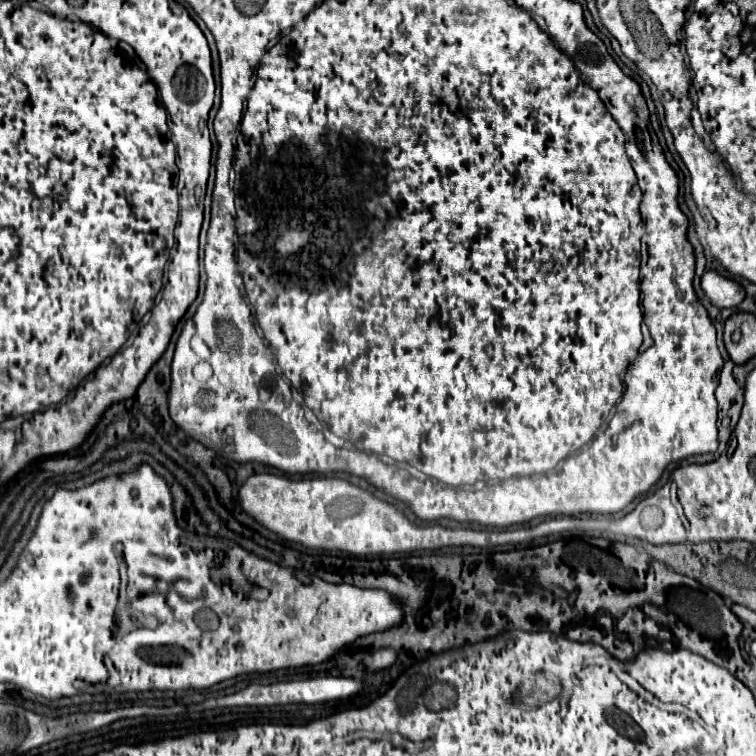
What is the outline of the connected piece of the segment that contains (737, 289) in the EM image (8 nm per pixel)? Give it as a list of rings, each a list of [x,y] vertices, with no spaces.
[[[716,271],[704,273],[702,289],[718,309],[732,309],[744,301],[744,287],[734,279],[718,275]]]

